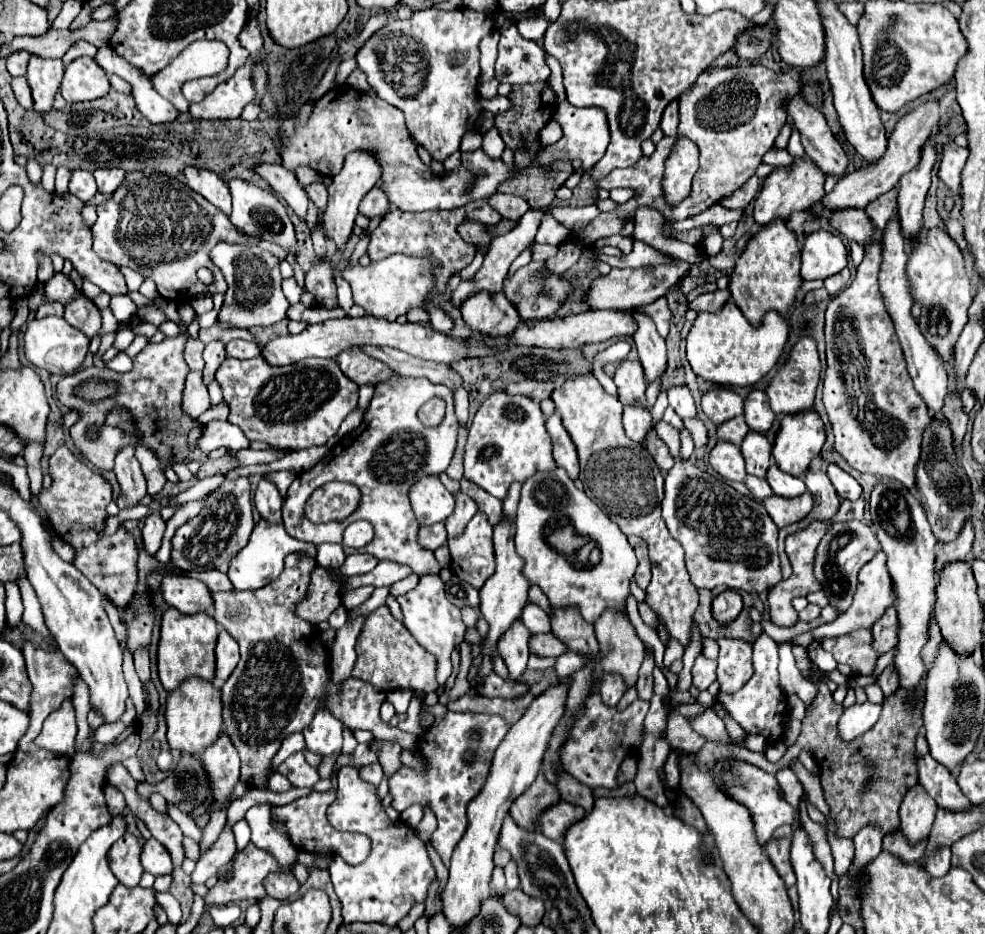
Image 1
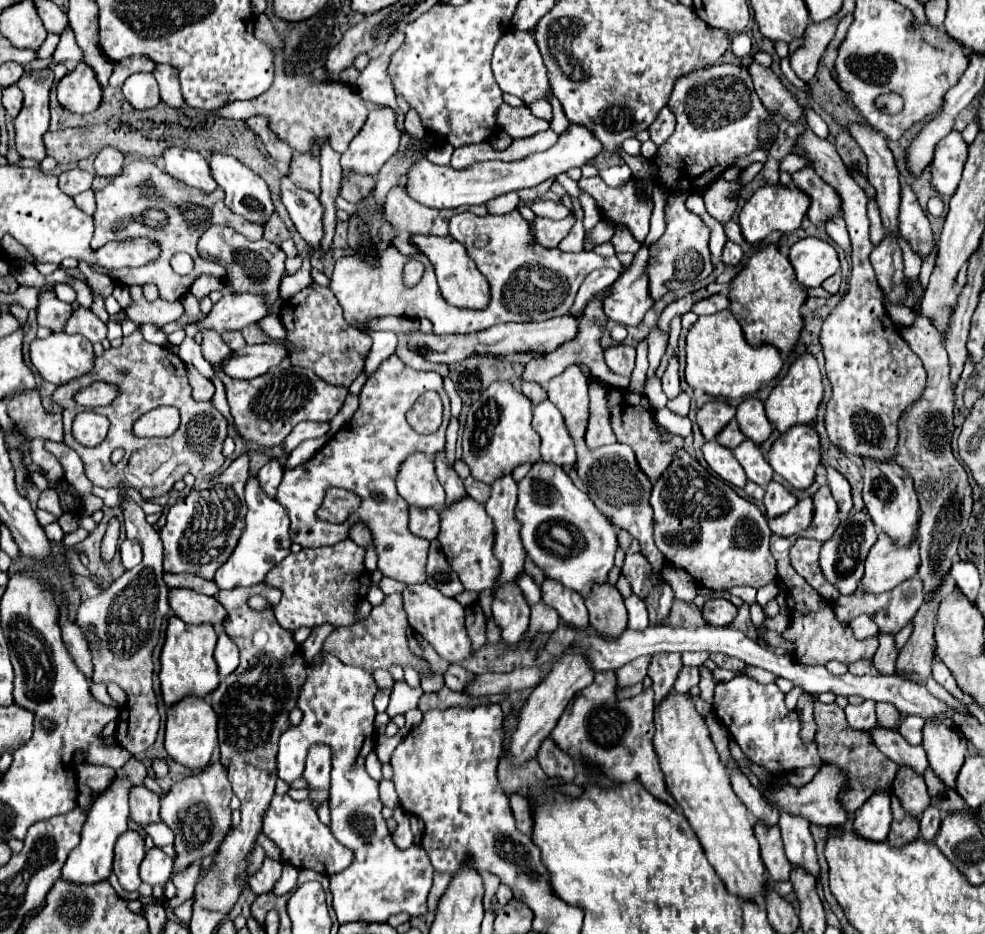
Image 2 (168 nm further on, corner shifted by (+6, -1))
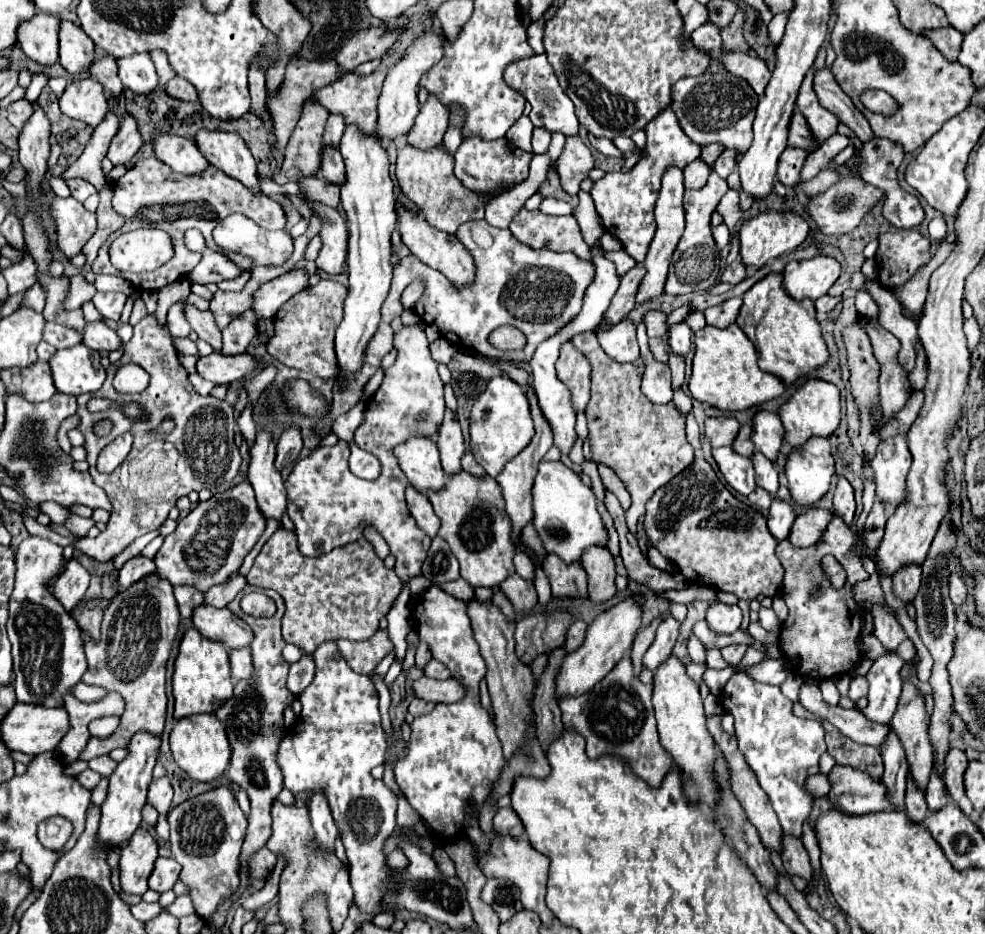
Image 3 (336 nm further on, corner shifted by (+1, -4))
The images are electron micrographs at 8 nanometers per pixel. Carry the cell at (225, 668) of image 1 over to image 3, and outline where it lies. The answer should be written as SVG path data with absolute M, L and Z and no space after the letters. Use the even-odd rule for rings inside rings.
M249 649L231 651L229 653L229 661L231 661L231 675L233 675L235 681L251 679L251 675L253 675L253 663L251 663Z

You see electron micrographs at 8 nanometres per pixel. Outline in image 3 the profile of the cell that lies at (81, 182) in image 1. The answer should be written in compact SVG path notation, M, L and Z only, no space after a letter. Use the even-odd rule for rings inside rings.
M67 179L65 183L67 183L69 191L71 191L71 197L75 197L77 201L85 201L89 195L97 193L97 189L91 183L83 181L83 179Z

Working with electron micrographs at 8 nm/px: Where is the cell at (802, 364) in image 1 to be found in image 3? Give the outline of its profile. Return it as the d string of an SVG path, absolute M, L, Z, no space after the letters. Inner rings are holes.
M807 379L777 411L783 427L785 427L785 441L791 447L803 445L811 435L819 437L829 437L841 419L841 405L839 405L839 389L833 383L827 383L823 379Z

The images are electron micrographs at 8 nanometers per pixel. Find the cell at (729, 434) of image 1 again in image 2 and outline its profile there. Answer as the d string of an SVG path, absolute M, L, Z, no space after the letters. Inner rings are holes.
M732 420L726 428L724 428L724 432L720 432L718 434L718 442L722 444L722 446L726 446L726 448L730 448L730 450L734 450L738 444L742 444L744 442L744 434L740 432L740 428L738 428L738 422L736 420Z

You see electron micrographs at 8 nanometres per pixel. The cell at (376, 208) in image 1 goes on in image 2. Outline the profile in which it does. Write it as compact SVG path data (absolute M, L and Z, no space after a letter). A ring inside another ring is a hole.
M344 170L342 176L344 178L340 184L340 196L352 204L358 204L358 200L362 200L362 196L368 196L374 188L372 176L360 176L354 170Z

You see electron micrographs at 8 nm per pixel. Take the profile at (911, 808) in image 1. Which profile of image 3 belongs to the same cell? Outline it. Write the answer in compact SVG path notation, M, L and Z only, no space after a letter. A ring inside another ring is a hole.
M903 683L903 693L899 697L899 705L897 711L889 723L889 727L895 731L895 735L899 737L905 755L907 755L907 763L909 763L909 777L915 783L915 787L919 791L927 791L927 779L931 777L933 771L933 753L931 753L931 743L927 737L927 723L925 723L925 703L923 697L919 695L917 687L913 683Z

